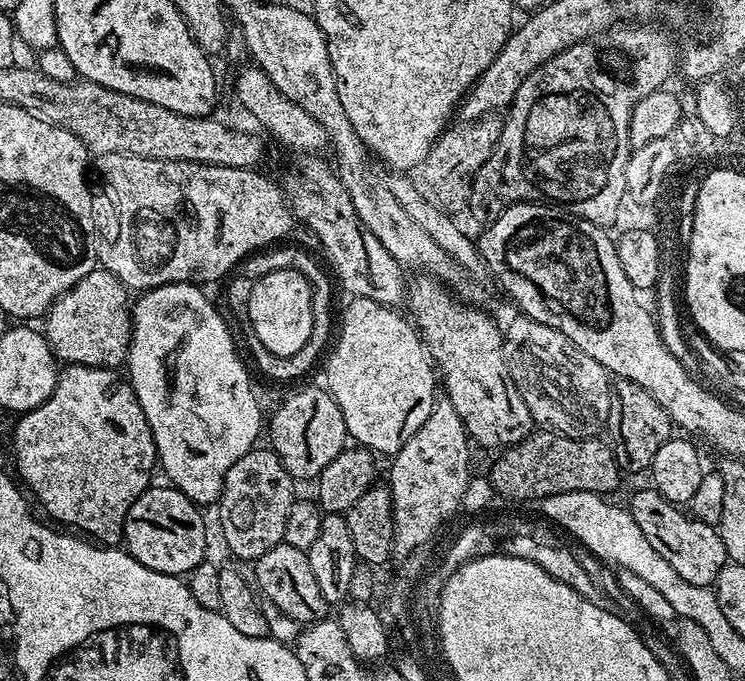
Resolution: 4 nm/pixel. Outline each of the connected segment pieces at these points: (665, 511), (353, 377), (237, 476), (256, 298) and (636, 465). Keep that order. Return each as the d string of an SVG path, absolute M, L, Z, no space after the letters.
M645 486L641 492L632 496L630 511L634 522L638 522L638 530L646 534L646 539L686 582L694 582L694 586L703 588L715 585L720 571L728 560L728 551L722 542L719 531L713 525L696 519L683 507L672 504L661 492L651 486Z
M361 296L347 302L348 309L345 310L344 317L341 320L339 317L338 320L340 337L337 338L336 345L334 340L326 356L326 361L328 360L326 391L334 398L338 410L342 410L348 435L359 447L367 448L373 454L381 454L380 452L395 454L402 450L403 444L430 417L438 397L438 376L428 350L420 339L420 333L416 331L407 315L399 316L396 313L399 311L395 307L379 304Z
M253 447L251 452L242 454L230 470L226 470L226 478L222 486L222 494L218 501L223 533L226 534L227 545L230 546L236 560L255 562L262 554L266 554L284 539L286 530L286 514L290 514L290 506L294 499L292 475L284 468L279 456L267 447Z
M273 268L252 280L249 300L250 332L258 336L270 354L298 354L312 329L312 286L296 268Z
M616 378L611 381L610 387L612 393L606 436L612 453L625 473L640 472L643 468L644 471L651 469L654 454L658 454L658 450L667 440L673 439L672 419L666 414L666 410L662 410L662 406L658 406L658 402L654 402L654 398L650 398L650 394L646 394L646 390L642 390L642 386Z

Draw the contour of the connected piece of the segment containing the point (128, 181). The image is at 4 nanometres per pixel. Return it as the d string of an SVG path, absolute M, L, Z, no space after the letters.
M106 154L96 156L94 160L94 195L92 197L92 214L96 218L96 235L98 237L98 260L110 274L114 274L129 290L147 290L163 284L195 284L203 285L203 280L216 280L219 276L227 277L233 271L232 267L249 254L257 250L267 249L275 245L294 225L294 213L288 203L288 197L282 191L281 185L267 180L260 170L251 168L231 168L230 166L214 166L213 164L195 164L185 160L155 160L141 156L126 154Z

